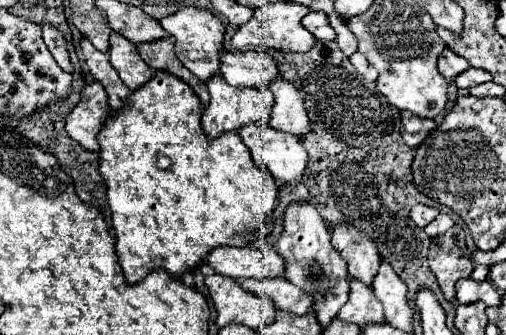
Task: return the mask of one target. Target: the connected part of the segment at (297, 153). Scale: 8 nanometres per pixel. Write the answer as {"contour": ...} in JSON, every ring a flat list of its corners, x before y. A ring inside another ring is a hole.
{"contour":[[245,124,243,128,237,128,237,134,249,146,255,162,267,168,281,184,295,184,301,180,307,166,307,152,301,138,257,124]]}

